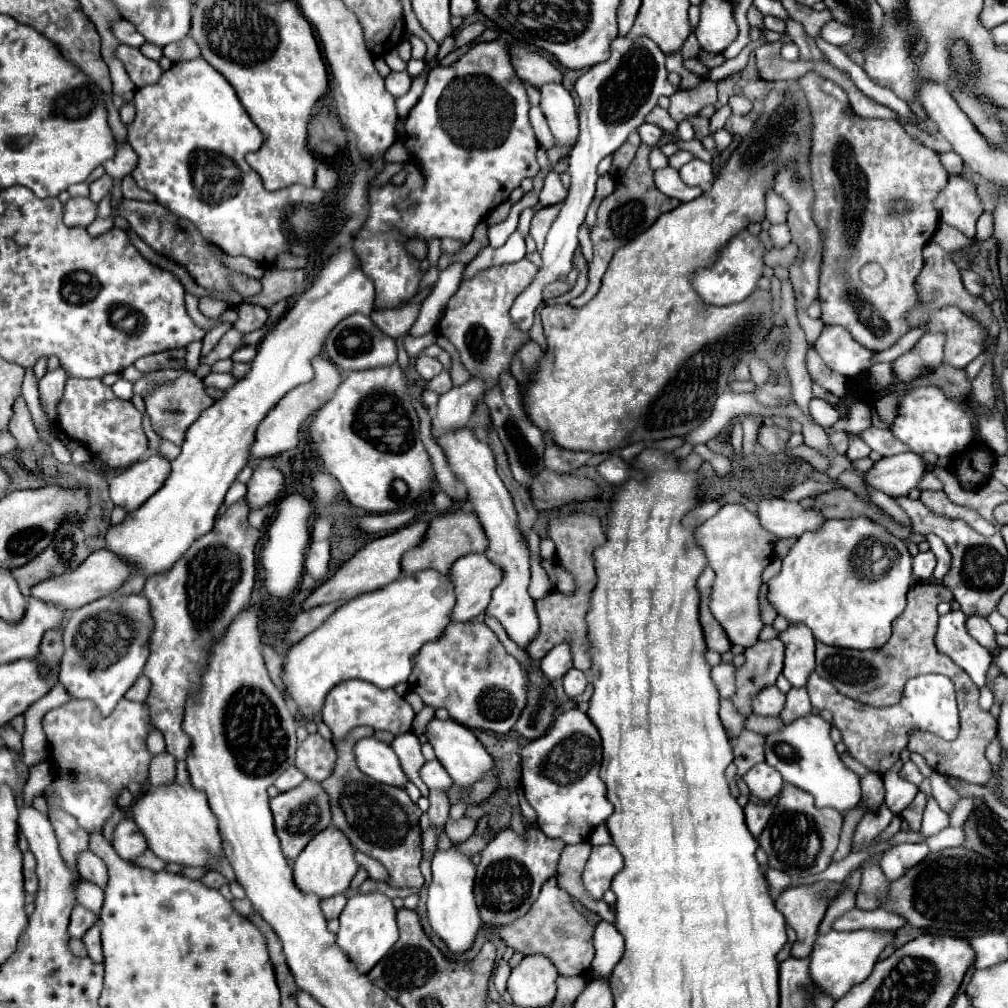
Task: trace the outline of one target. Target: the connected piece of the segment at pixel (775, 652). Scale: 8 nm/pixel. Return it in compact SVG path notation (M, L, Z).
M774 638L768 642L756 642L744 652L746 662L736 670L736 694L732 696L734 706L750 716L750 698L766 684L774 684L782 672L784 644Z

